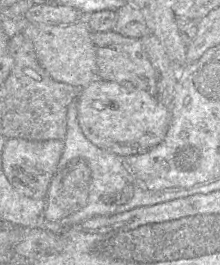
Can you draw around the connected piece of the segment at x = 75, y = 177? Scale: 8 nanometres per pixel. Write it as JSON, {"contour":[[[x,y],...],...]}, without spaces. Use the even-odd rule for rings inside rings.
{"contour":[[[80,158],[71,160],[60,172],[56,172],[45,196],[44,216],[48,222],[56,223],[84,208],[88,201],[91,170]]]}

